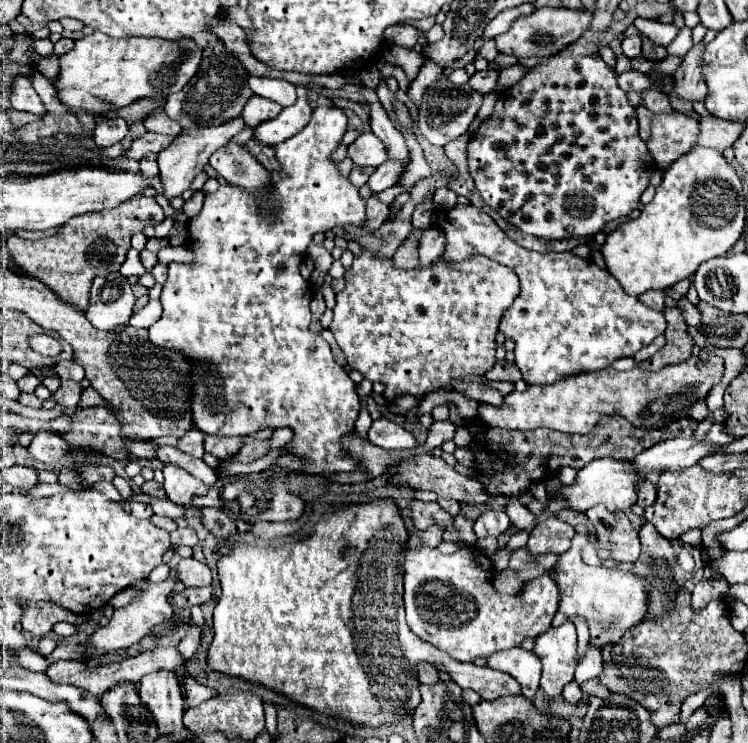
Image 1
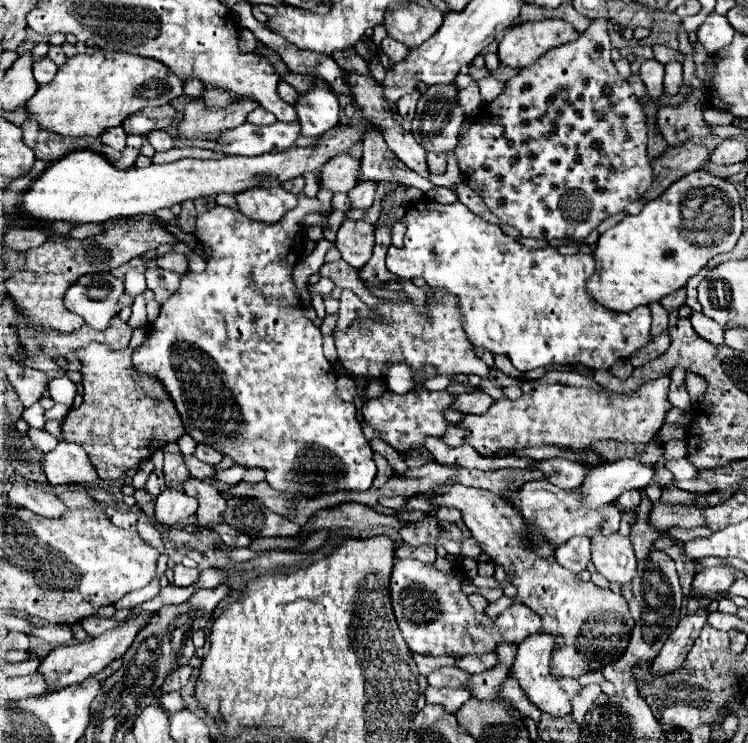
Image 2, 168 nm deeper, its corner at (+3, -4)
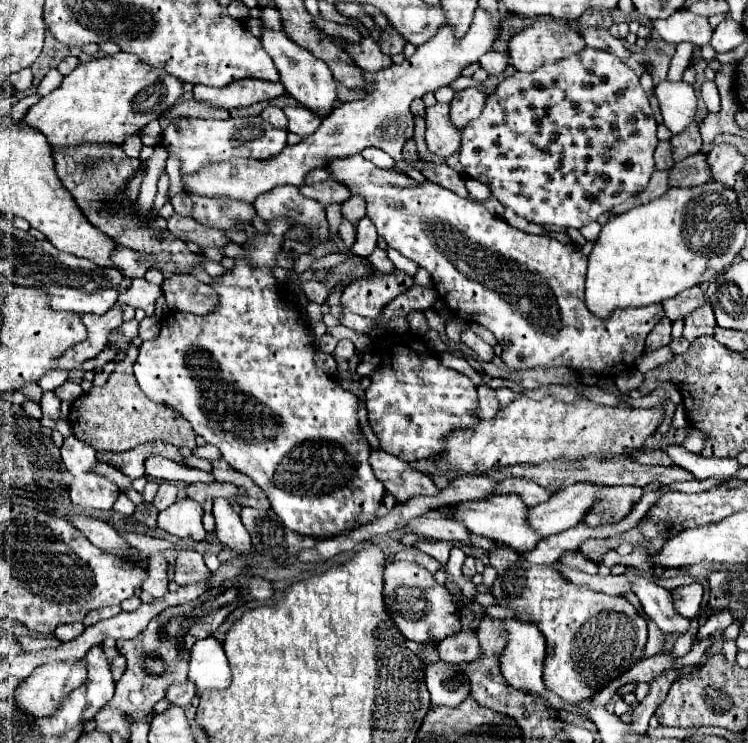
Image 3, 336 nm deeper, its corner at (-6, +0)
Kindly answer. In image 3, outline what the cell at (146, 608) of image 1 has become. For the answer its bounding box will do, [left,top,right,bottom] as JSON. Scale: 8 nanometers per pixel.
[14,662,86,718]

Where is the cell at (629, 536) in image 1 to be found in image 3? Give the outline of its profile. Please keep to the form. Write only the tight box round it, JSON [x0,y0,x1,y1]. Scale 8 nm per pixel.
[626,568,690,636]

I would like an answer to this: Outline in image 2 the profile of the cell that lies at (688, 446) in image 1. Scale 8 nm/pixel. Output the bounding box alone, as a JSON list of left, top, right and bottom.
[581,458,655,508]

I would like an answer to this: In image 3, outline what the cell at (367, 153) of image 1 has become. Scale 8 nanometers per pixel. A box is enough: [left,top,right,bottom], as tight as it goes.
[300,180,350,208]

